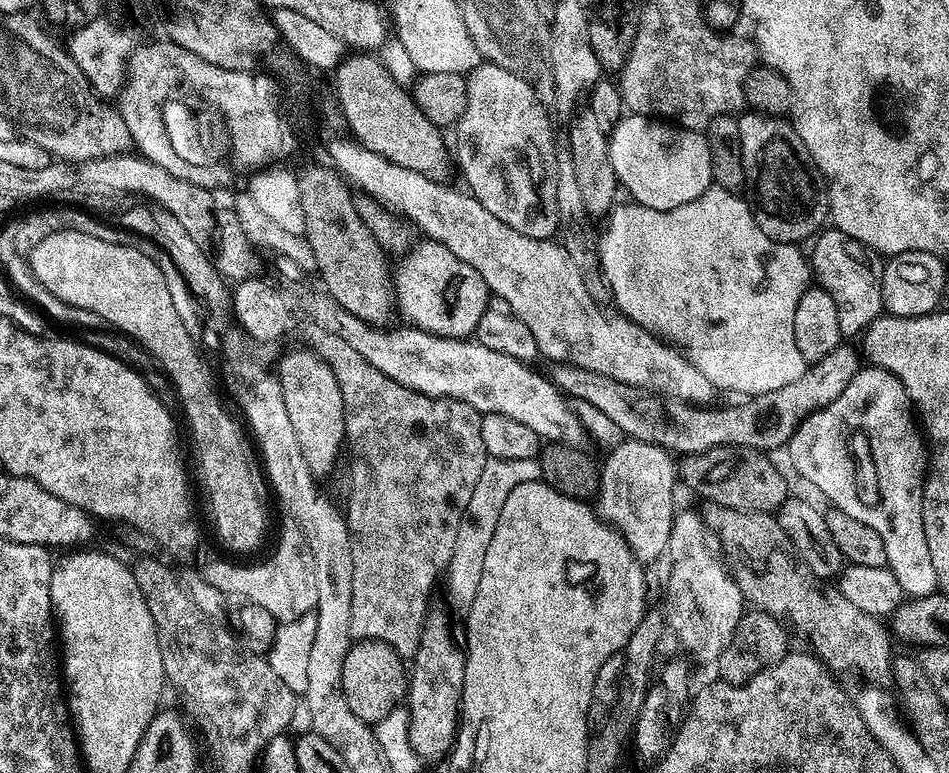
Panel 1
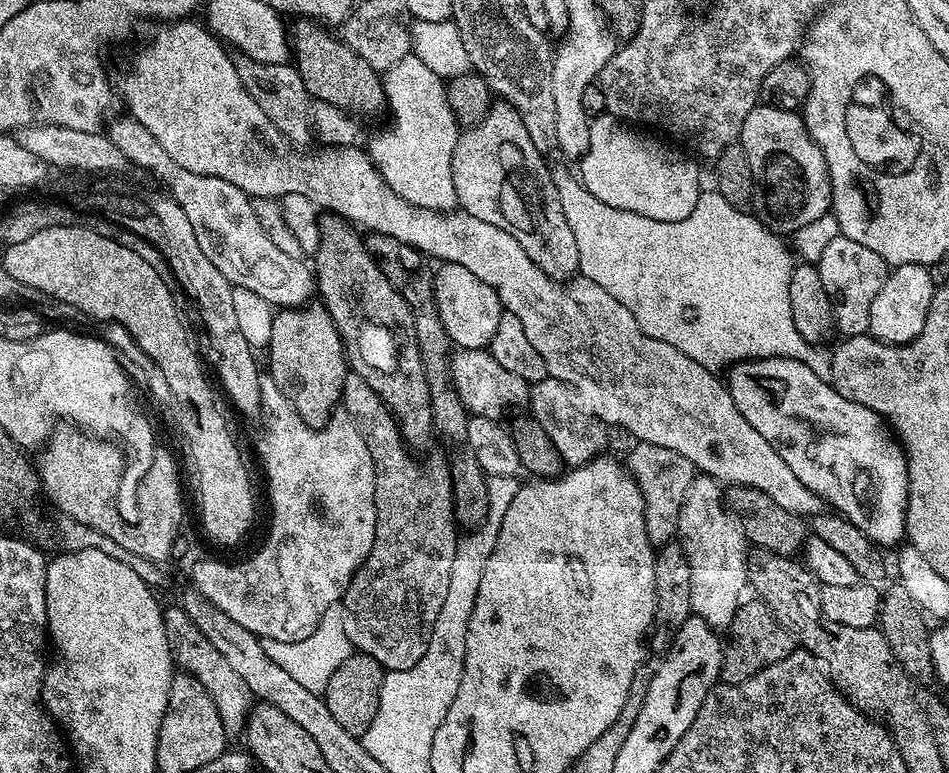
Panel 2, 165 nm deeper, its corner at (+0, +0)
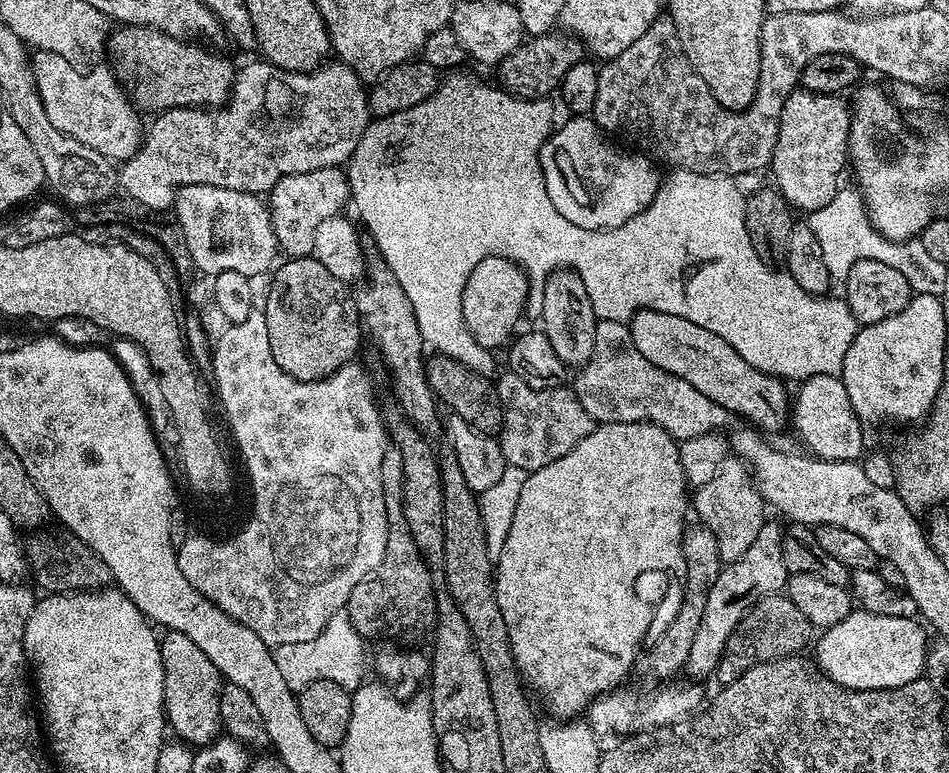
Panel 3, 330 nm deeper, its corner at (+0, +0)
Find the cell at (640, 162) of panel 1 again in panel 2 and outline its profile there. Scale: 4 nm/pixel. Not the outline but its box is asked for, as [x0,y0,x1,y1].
[578,115,702,222]

